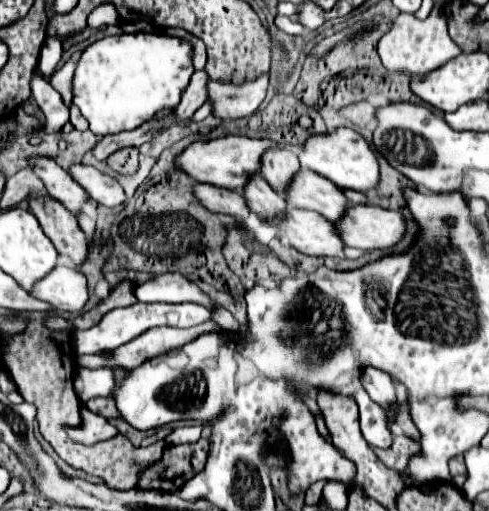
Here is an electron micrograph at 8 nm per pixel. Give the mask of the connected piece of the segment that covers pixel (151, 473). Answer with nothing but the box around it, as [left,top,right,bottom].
[138,440,208,492]

